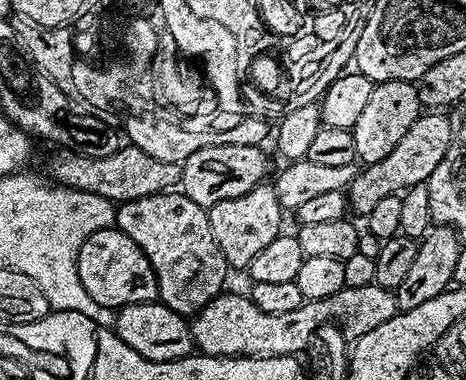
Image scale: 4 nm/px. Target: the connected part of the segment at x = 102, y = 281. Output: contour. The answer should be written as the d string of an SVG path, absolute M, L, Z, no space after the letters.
M115 226L98 229L93 236L88 236L84 239L84 243L79 245L76 253L76 277L82 282L86 294L90 294L90 298L94 298L94 302L113 310L122 309L127 304L146 304L155 301L158 296L156 275L146 254L126 233L121 232Z

